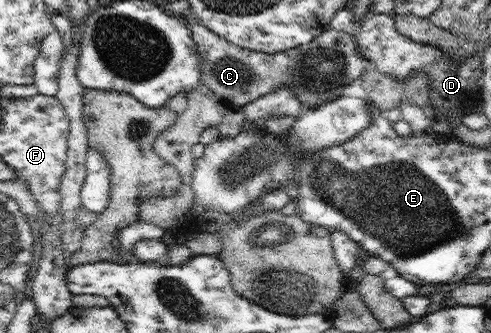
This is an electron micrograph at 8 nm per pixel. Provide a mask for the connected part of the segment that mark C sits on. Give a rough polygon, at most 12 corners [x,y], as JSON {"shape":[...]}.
{"shape":[[188,26],[201,81],[228,108],[292,87],[310,109],[366,71],[327,28],[276,54]]}

